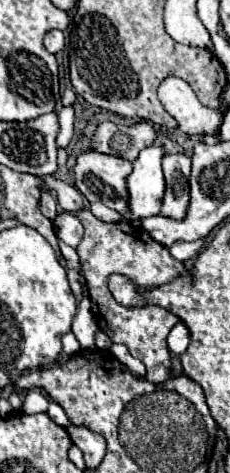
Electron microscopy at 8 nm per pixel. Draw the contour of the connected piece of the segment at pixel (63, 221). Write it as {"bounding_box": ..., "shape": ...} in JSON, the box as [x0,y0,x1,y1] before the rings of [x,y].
{"bounding_box":[53,212,83,246],"shape":[[[71,212],[57,214],[57,218],[53,222],[53,228],[55,228],[57,238],[61,242],[69,244],[69,246],[77,246],[81,242],[81,238],[83,238],[83,226],[77,220],[77,216],[71,214]]]}

